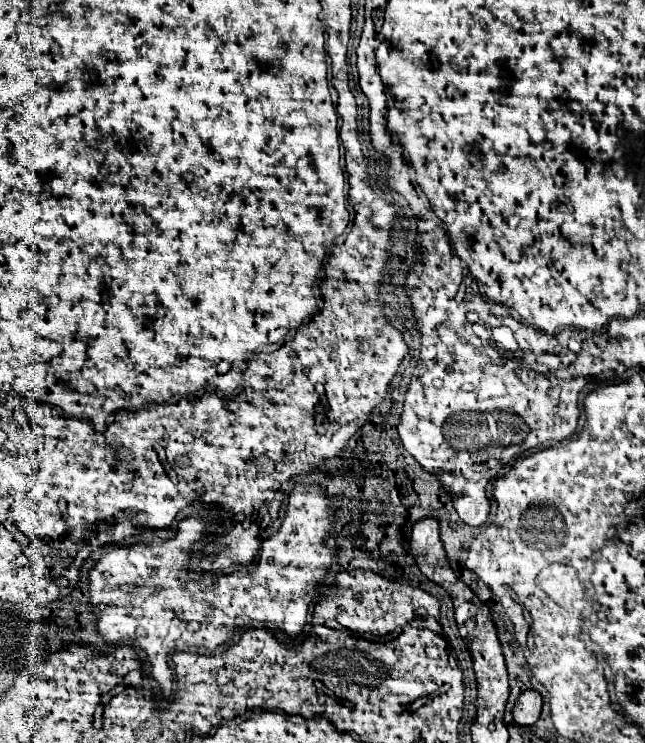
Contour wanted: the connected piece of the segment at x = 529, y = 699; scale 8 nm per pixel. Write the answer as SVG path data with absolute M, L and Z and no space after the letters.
M529 689L529 691L521 693L513 705L513 723L521 725L521 727L533 725L541 715L541 705L543 705L543 699L537 691Z

